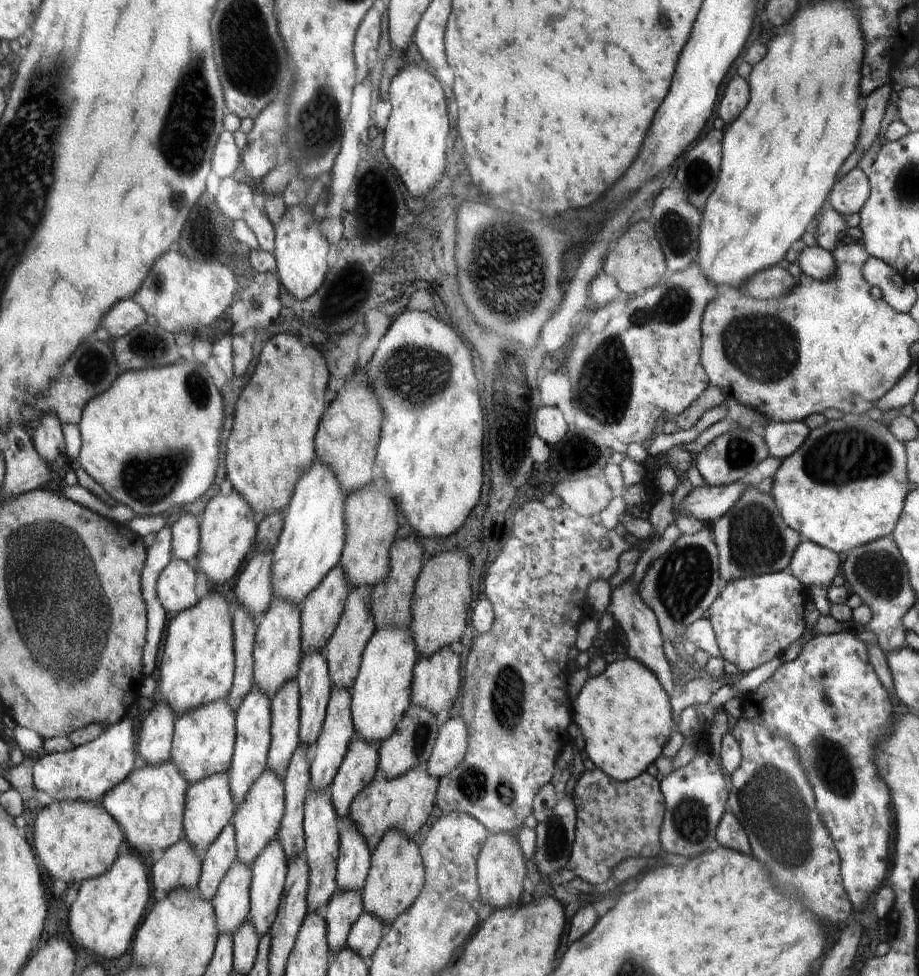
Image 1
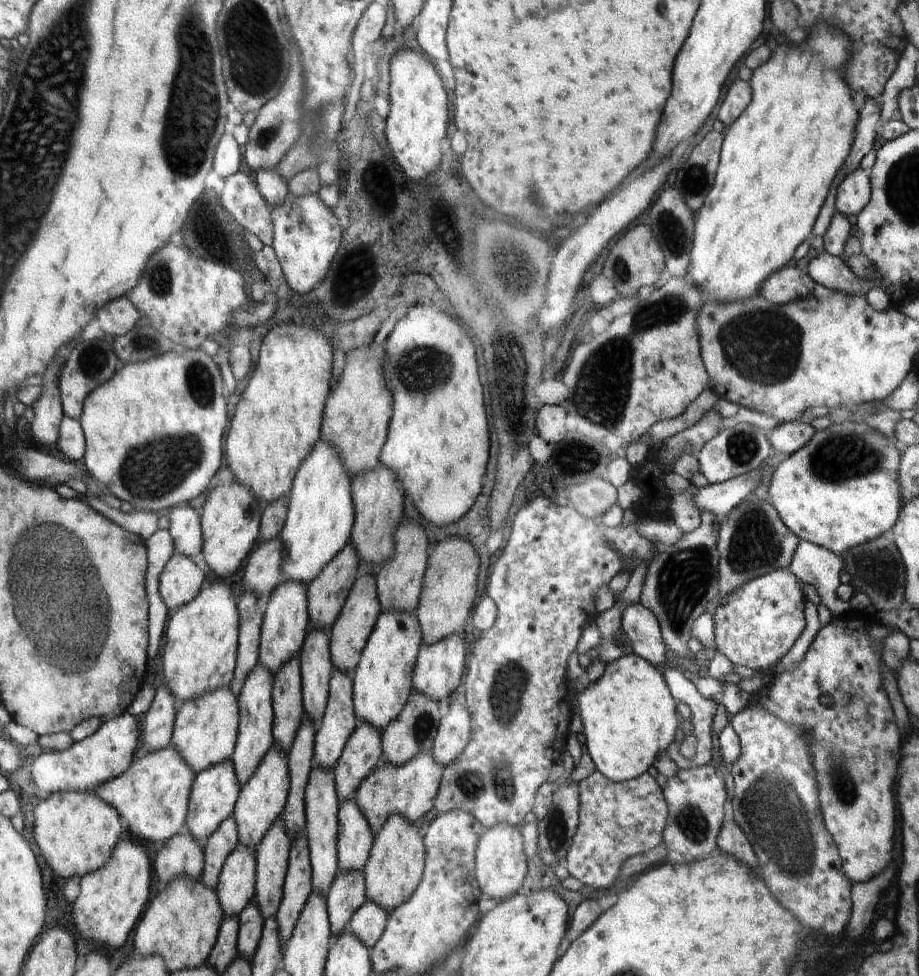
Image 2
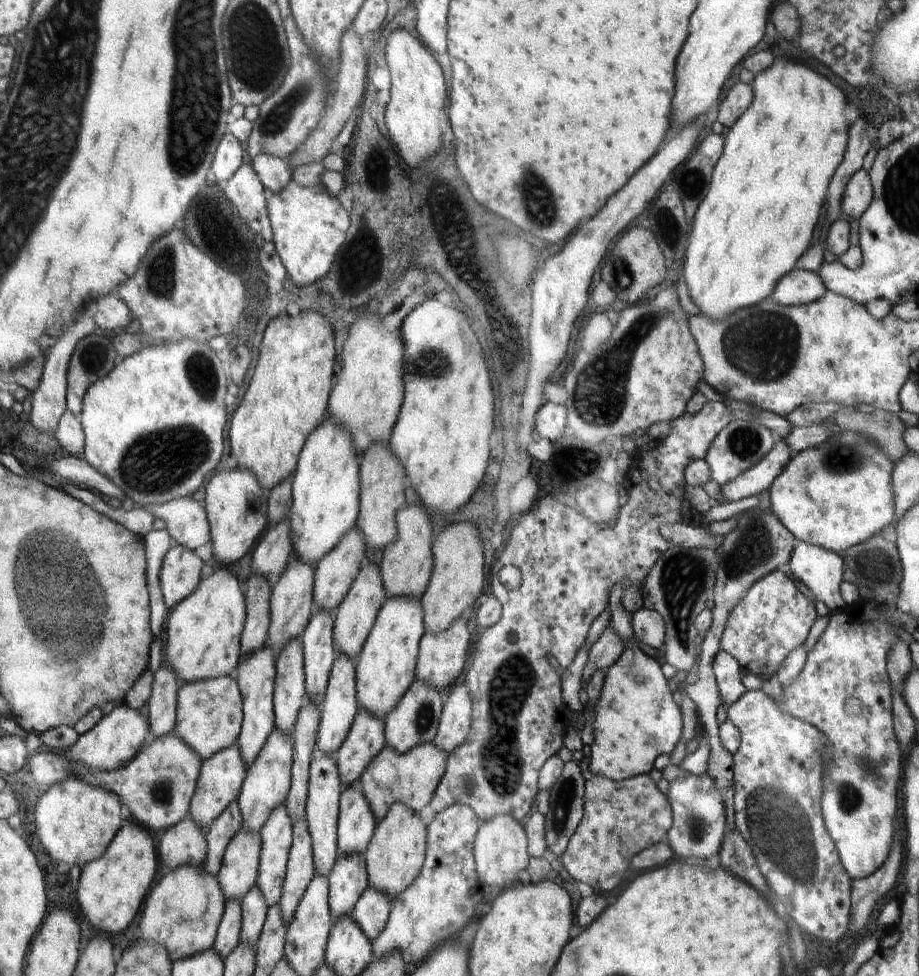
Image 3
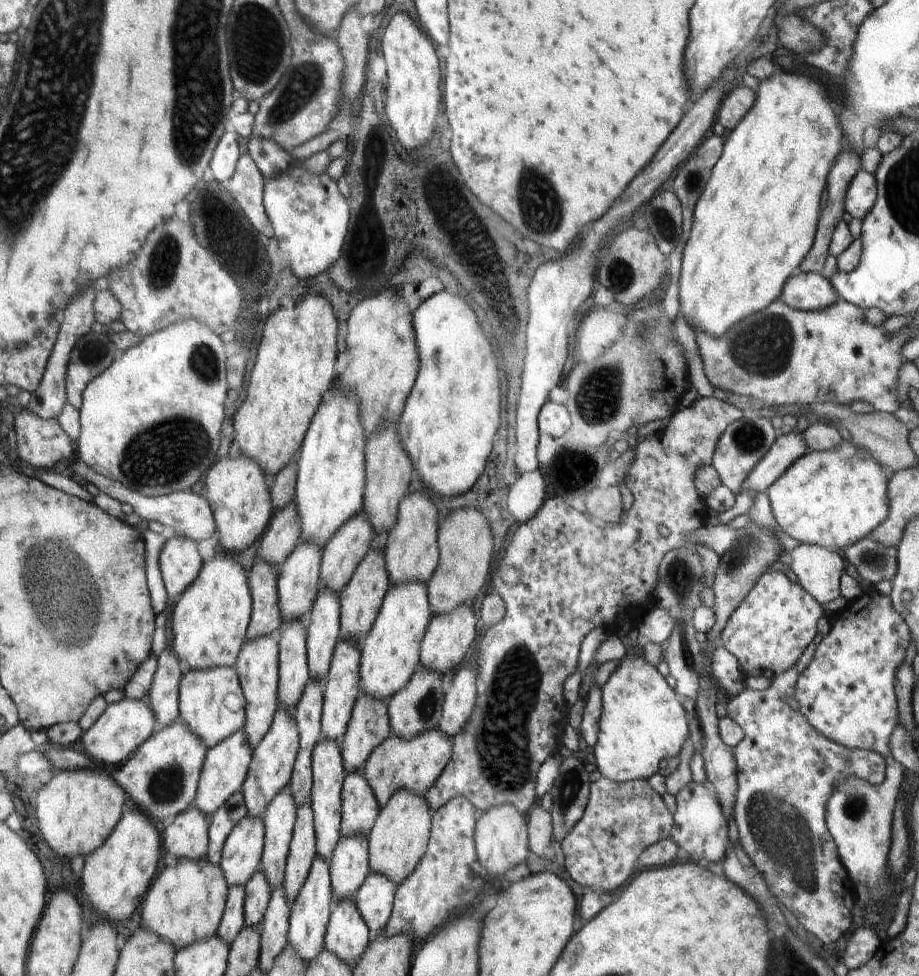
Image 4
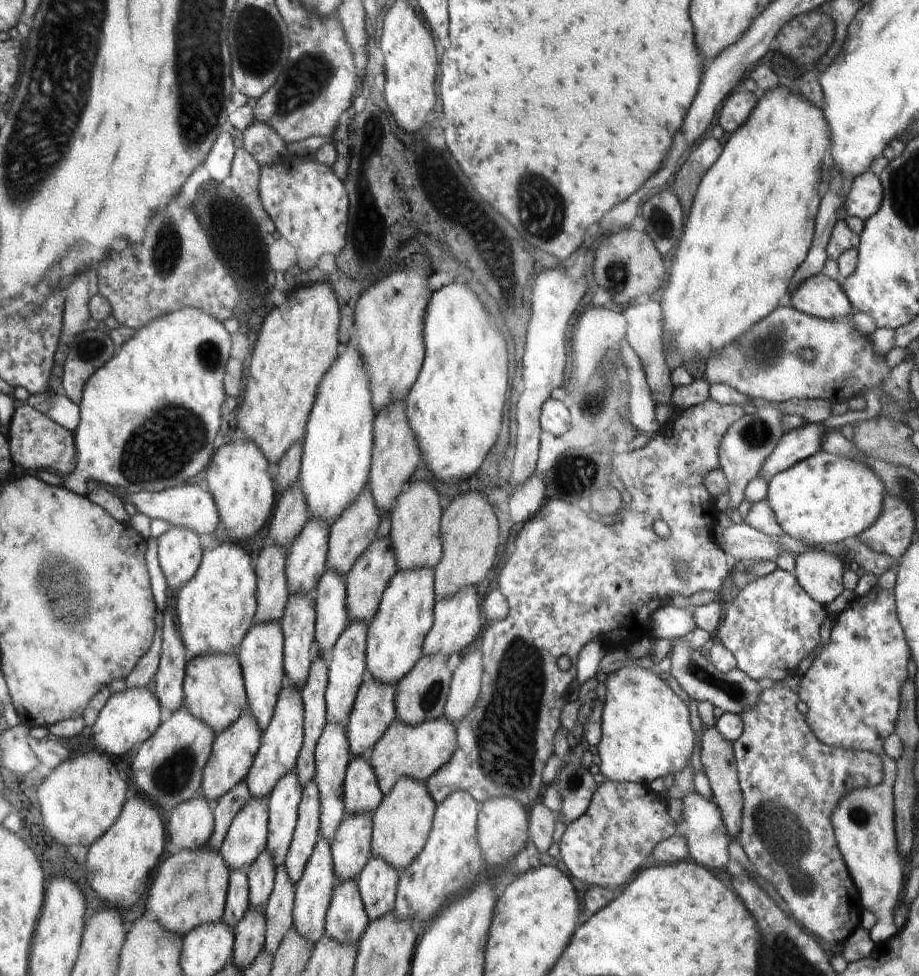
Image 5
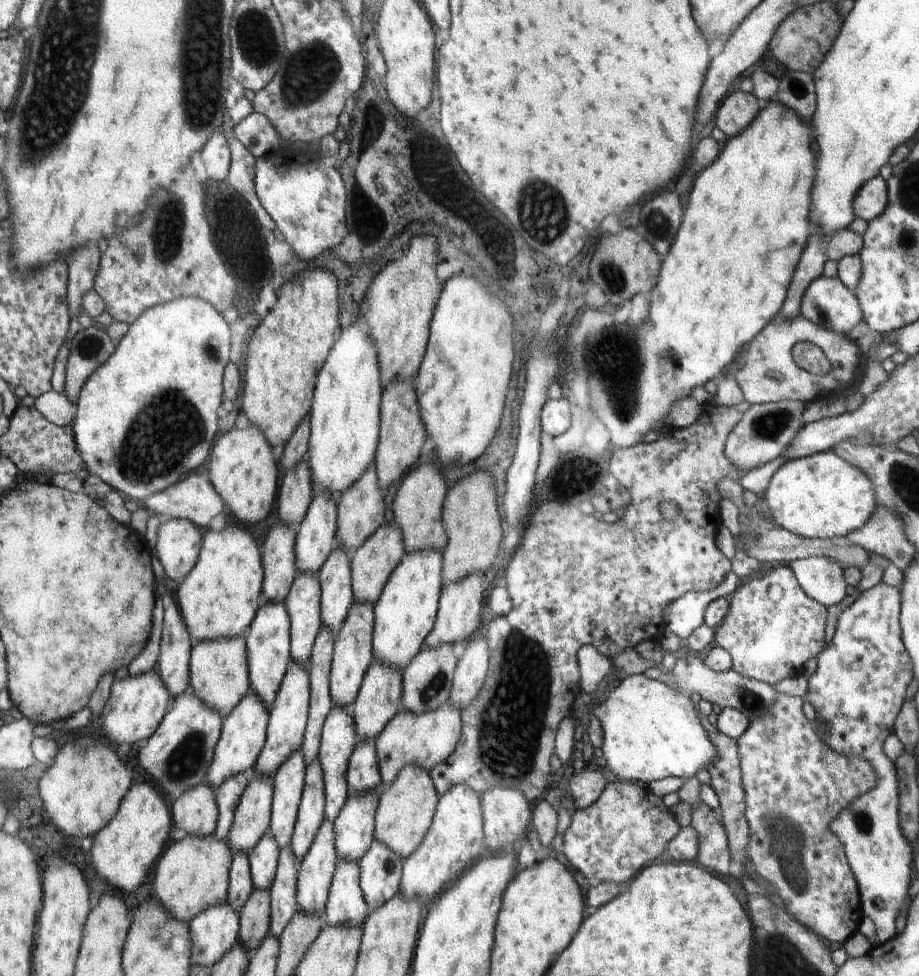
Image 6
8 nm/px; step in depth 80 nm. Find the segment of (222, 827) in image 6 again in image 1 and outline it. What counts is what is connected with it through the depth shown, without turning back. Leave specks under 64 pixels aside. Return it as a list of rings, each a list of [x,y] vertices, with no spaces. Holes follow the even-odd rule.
[[[228,824],[214,842],[202,862],[199,878],[199,896],[211,901],[232,863],[237,860],[234,825]]]

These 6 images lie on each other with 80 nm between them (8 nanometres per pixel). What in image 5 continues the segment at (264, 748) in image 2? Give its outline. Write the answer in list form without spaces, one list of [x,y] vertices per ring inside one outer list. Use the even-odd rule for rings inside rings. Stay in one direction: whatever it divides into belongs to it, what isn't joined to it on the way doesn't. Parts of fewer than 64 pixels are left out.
[[[279,621],[269,623],[257,623],[250,628],[250,632],[244,637],[242,646],[237,652],[237,658],[243,669],[244,686],[247,691],[247,699],[250,703],[247,711],[255,717],[259,729],[264,732],[269,725],[276,706],[279,694],[286,682],[286,671],[283,667],[284,637]]]

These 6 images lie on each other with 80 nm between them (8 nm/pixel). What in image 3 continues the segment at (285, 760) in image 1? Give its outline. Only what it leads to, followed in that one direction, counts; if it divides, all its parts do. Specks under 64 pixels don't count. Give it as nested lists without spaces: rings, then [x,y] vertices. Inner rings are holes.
[[[301,640],[292,641],[275,660],[275,728],[291,736],[306,698]]]

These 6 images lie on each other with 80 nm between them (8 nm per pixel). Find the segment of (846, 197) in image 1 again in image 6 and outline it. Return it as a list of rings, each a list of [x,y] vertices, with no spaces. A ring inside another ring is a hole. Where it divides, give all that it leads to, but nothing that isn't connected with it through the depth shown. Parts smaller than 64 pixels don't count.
[[[876,176],[864,184],[860,194],[856,194],[853,202],[853,211],[869,223],[884,212],[888,204],[888,191],[886,181],[881,176]]]

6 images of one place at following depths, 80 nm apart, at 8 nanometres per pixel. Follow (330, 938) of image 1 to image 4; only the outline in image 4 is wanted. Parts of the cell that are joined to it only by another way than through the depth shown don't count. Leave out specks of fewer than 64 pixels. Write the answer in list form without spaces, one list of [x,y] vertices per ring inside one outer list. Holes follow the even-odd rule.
[[[367,835],[342,837],[336,845],[331,868],[333,903],[355,900],[356,892],[371,872],[369,869],[369,840]]]

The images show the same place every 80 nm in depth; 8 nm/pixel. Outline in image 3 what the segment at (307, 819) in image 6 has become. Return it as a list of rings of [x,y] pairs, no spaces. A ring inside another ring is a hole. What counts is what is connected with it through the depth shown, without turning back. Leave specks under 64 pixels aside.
[[[304,818],[293,826],[287,871],[279,900],[281,915],[286,926],[291,923],[297,904],[314,875],[312,841]]]

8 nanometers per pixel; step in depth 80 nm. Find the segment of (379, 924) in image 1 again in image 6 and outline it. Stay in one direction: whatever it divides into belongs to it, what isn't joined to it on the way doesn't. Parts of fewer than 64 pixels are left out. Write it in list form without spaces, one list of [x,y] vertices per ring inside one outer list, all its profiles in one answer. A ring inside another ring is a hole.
[[[374,839],[358,864],[359,883],[369,912],[376,911],[377,908],[380,908],[399,892],[404,859],[401,859],[393,850],[389,850],[383,844],[383,841],[378,842]]]

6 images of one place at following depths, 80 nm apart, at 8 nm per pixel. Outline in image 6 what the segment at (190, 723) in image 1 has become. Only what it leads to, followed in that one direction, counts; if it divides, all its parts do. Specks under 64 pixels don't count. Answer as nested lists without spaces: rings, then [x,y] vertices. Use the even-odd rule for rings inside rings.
[[[246,638],[202,641],[191,650],[191,689],[224,720],[250,692]]]

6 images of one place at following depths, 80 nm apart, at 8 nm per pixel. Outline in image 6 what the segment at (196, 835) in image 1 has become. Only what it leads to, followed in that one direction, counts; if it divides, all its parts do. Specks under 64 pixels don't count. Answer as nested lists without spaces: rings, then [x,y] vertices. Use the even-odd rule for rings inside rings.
[[[250,691],[236,708],[223,720],[221,737],[215,746],[215,754],[210,768],[207,770],[206,784],[216,792],[231,776],[238,773],[249,774],[258,762],[258,758],[266,744],[267,726],[270,712],[263,705],[262,699]]]

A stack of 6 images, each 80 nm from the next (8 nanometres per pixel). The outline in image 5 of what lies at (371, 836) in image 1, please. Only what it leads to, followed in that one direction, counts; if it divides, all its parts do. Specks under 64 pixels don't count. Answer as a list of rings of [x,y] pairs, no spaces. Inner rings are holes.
[[[398,718],[392,722],[384,737],[368,755],[378,786],[383,796],[394,788],[396,781],[410,777],[419,783],[426,783],[452,756],[457,747],[457,734],[454,723],[442,719],[423,722],[417,727],[403,725]]]

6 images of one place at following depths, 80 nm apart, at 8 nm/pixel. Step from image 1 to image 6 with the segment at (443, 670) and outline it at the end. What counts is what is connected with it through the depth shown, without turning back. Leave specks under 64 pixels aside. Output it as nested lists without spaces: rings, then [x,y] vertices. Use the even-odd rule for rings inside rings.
[[[476,573],[460,579],[456,583],[449,583],[444,587],[439,598],[438,618],[435,628],[426,638],[426,648],[433,649],[443,644],[452,644],[476,636],[480,631],[480,618],[482,610],[482,575]]]

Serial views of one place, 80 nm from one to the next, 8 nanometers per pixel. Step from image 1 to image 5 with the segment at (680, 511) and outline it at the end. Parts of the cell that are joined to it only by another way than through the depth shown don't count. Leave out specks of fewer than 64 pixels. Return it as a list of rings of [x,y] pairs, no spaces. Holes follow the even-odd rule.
[[[812,423],[784,433],[758,475],[769,482],[776,473],[788,470],[797,462],[816,454],[821,450],[821,438],[826,429],[834,428]]]

